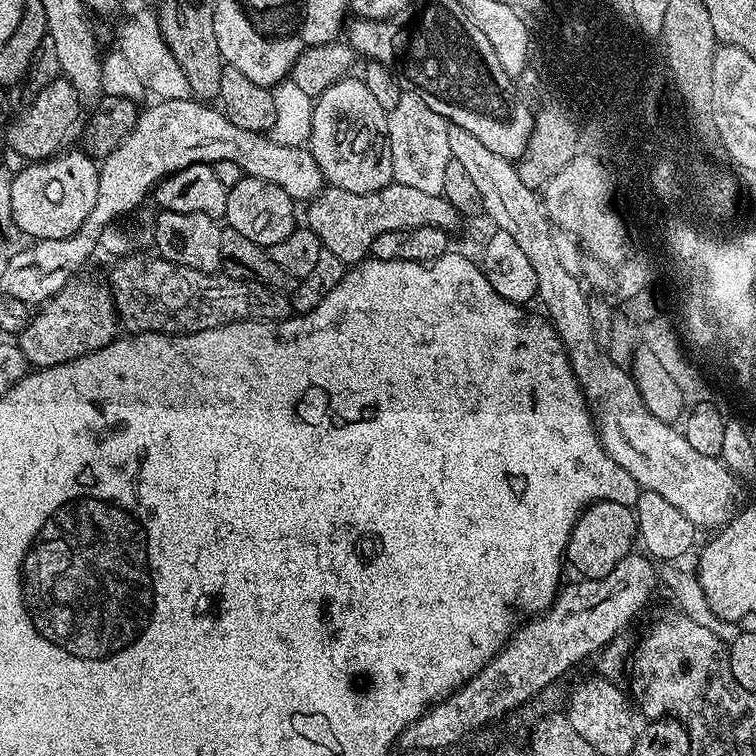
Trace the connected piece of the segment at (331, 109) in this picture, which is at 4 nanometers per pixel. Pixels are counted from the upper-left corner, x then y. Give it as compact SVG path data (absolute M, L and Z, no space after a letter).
M343 78L314 100L310 151L314 162L318 162L325 181L331 187L345 188L354 194L366 194L382 190L387 184L393 183L392 155L388 145L388 117L382 106L378 106L370 90L366 90L363 79L352 79Z

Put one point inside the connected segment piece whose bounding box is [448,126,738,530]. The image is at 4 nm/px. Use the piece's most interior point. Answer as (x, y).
(657, 455)

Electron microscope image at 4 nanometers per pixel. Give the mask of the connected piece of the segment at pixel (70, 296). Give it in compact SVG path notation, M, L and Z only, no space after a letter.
M86 275L73 277L62 290L43 303L19 332L20 349L33 369L53 368L86 354L94 354L117 339L118 313L113 289L109 285L107 288L98 277Z

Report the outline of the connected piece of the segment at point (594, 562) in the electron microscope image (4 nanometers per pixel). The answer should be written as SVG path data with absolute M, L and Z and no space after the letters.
M600 500L588 507L578 518L574 530L568 539L567 563L577 573L577 577L586 580L606 578L622 558L633 551L632 543L638 540L636 513L627 504Z

